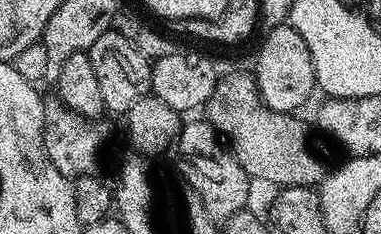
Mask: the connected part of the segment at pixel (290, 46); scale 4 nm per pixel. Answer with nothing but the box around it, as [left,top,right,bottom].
[252,22,316,113]

